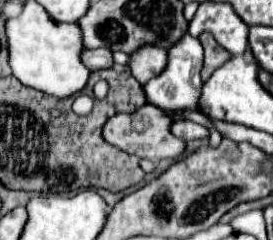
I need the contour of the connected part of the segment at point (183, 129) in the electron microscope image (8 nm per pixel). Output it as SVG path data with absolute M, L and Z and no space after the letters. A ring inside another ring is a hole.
M174 121L170 125L170 131L172 135L184 139L184 141L192 141L192 139L208 139L208 129L198 125L198 123L192 123L192 121Z

